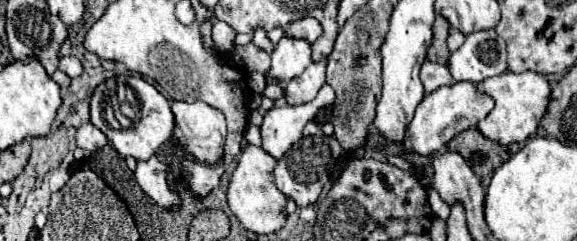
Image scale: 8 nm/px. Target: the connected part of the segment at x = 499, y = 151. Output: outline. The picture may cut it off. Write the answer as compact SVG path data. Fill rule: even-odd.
M477 129L461 131L457 137L453 137L453 141L449 141L447 149L461 153L467 161L473 159L475 173L481 173L483 177L491 175L509 157L507 147L503 149L503 145L497 141L483 137Z

